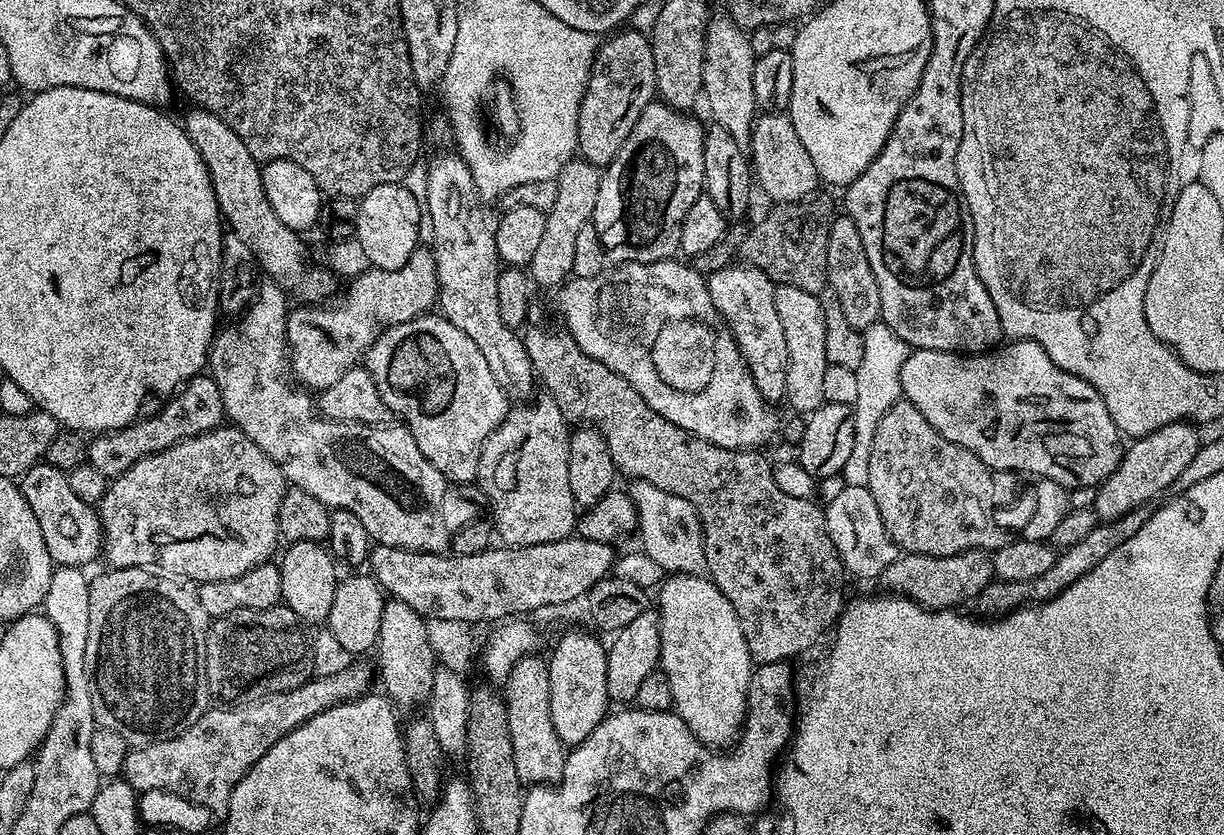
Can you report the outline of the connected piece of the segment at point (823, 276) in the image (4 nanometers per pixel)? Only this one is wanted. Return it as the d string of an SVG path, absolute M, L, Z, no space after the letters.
M816 194L795 204L780 202L773 208L776 209L765 220L747 229L739 259L745 265L761 268L776 284L798 286L798 290L819 294L828 283L826 242L834 219L831 202Z

